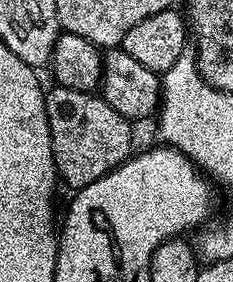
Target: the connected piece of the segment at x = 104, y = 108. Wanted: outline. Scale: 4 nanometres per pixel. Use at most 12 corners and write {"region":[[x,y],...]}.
{"region":[[45,92],[59,180],[133,156],[133,122],[95,92]]}

